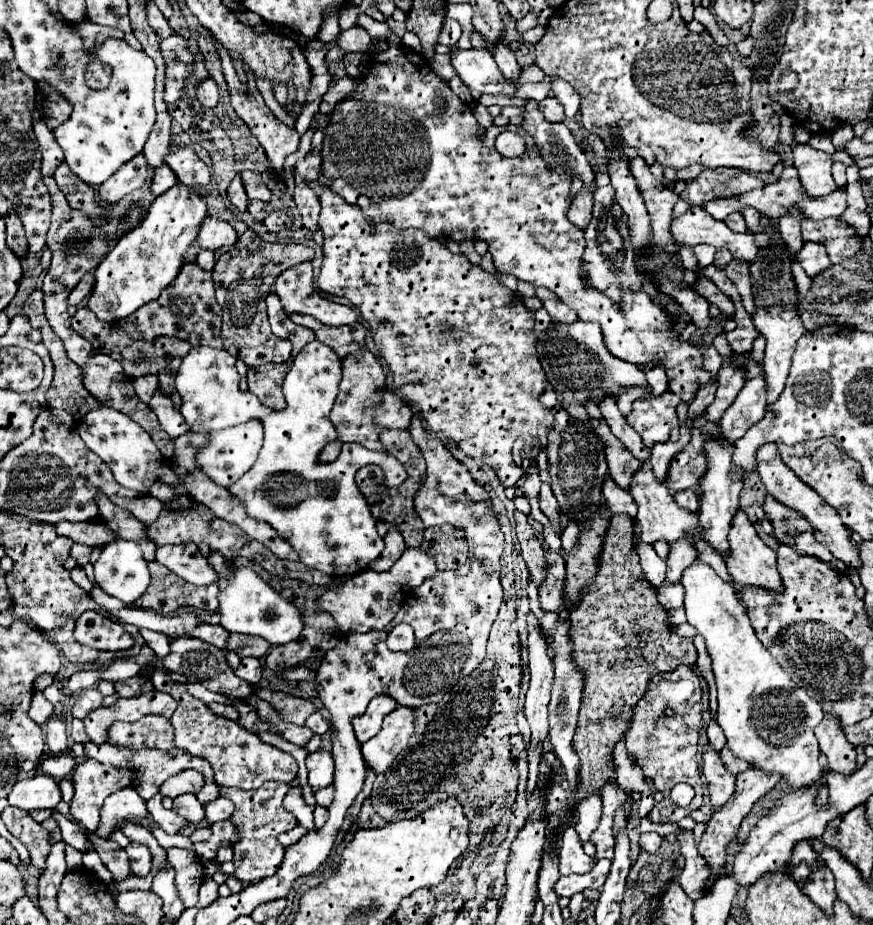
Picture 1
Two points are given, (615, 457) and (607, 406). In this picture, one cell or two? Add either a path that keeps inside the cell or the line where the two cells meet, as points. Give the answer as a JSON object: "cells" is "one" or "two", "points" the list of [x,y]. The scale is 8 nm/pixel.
{"cells":"two","points":[[604,421],[610,427],[610,431],[622,441],[623,446],[641,462]]}

